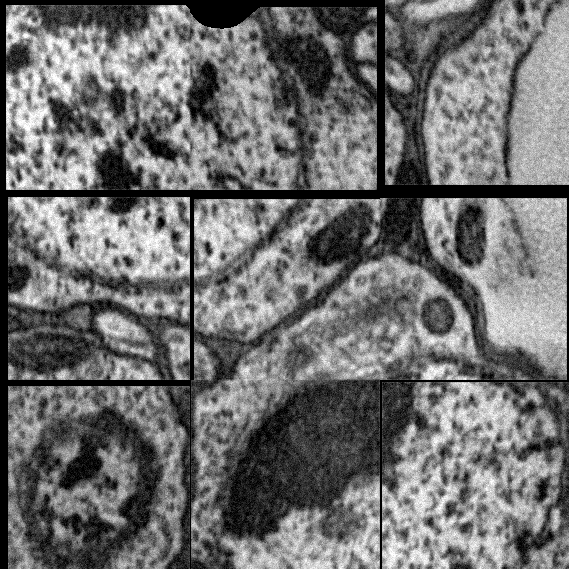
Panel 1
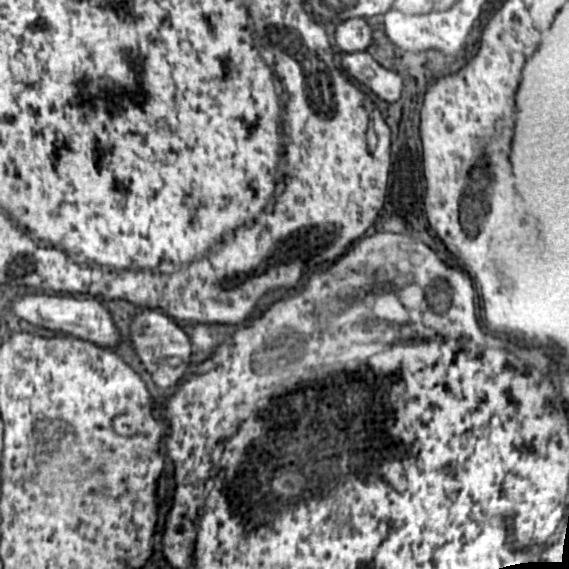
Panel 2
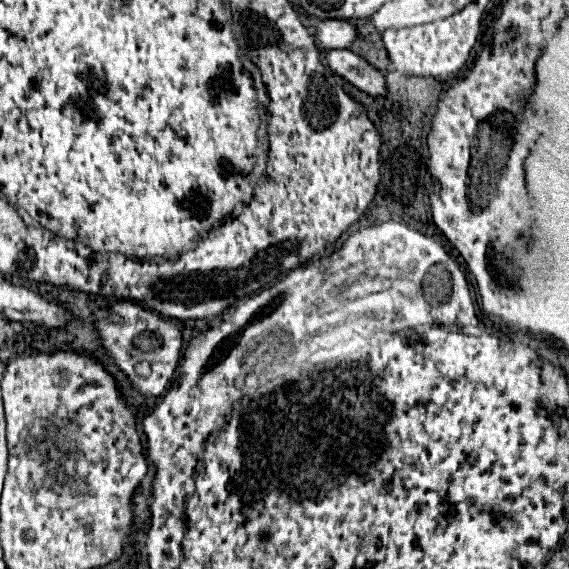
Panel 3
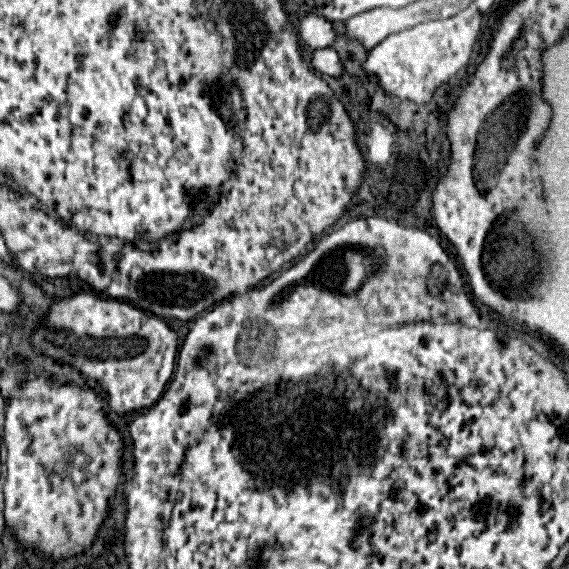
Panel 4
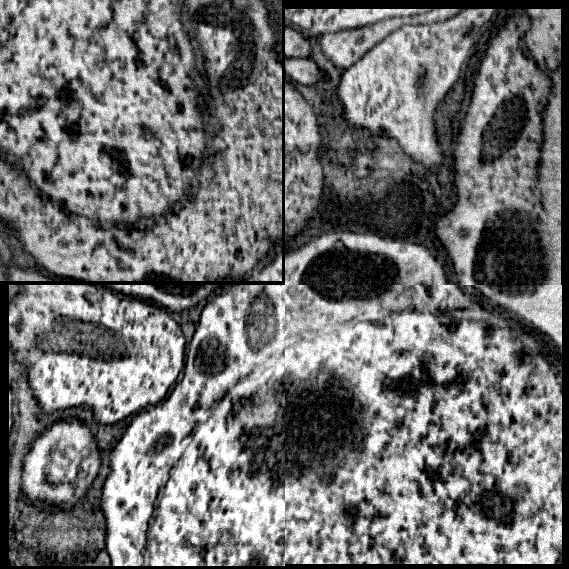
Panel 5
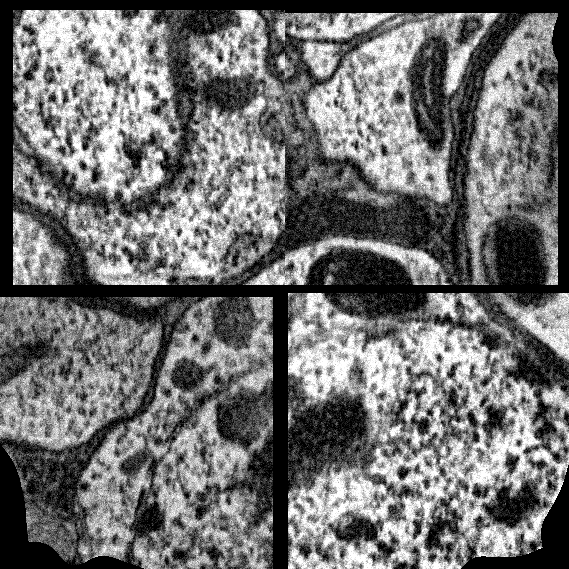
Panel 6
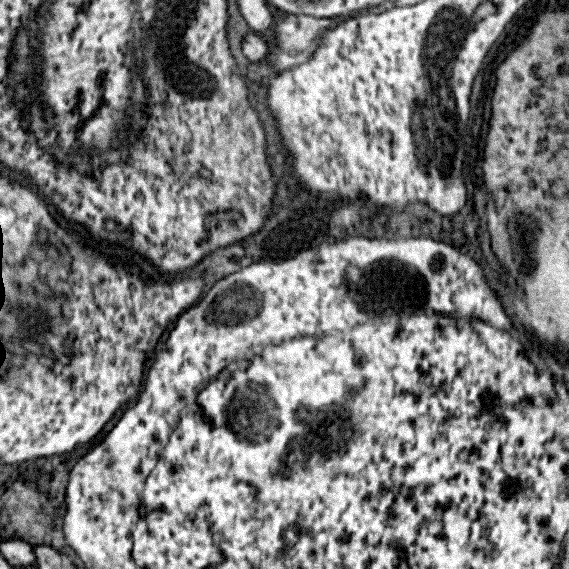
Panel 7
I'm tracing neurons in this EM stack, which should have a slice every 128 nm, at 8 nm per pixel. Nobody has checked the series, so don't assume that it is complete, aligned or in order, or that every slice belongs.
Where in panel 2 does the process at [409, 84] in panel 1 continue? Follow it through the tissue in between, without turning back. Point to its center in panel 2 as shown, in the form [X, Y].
[385, 84]

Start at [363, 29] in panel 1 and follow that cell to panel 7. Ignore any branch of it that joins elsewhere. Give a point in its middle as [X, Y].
[252, 5]

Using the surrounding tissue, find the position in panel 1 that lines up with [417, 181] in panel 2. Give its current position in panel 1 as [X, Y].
[422, 176]

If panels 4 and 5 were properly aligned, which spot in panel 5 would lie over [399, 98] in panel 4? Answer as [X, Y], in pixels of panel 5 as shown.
[388, 107]

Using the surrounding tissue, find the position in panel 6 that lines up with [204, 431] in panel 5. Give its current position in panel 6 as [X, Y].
[189, 442]

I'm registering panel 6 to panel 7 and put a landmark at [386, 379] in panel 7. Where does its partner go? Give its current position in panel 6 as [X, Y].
[384, 379]

